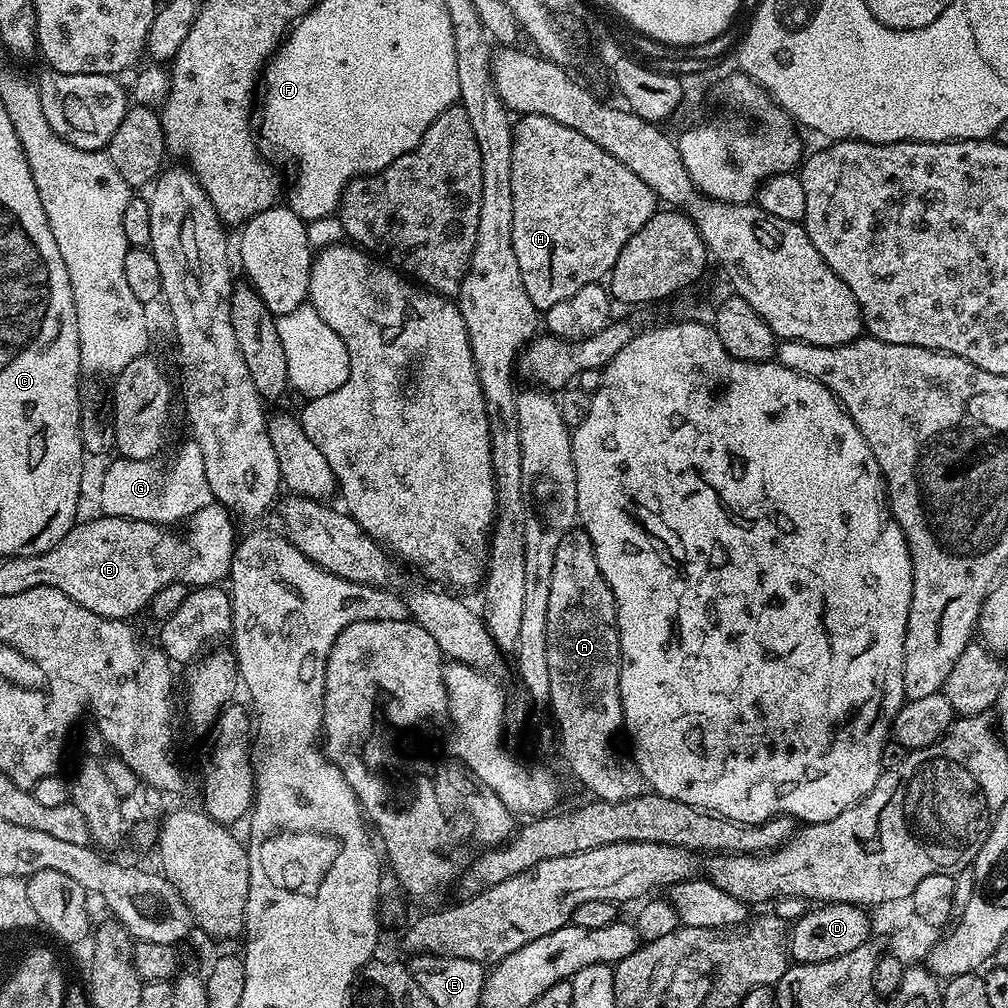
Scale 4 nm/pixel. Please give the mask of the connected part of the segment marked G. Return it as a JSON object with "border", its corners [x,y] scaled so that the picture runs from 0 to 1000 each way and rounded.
{"border":[[[186,436],[168,454],[165,462],[154,455],[114,453],[102,479],[102,511],[126,516],[148,517],[160,522],[173,522],[211,499],[208,480],[204,475],[200,448],[191,436]]]}

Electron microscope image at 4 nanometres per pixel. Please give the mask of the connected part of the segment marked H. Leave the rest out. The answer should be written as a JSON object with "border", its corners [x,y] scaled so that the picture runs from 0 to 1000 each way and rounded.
{"border":[[[516,115],[509,129],[509,242],[514,265],[527,300],[535,308],[554,304],[565,292],[573,292],[577,284],[598,279],[613,260],[617,244],[653,209],[651,190],[625,169],[609,153],[601,153],[593,141],[585,141],[581,133],[550,121],[541,115]]]}

